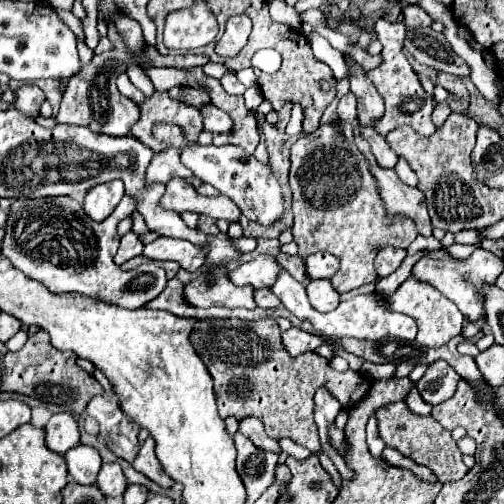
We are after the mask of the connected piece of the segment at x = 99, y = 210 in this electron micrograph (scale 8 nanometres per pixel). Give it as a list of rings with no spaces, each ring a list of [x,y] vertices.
[[[109,181],[109,183],[95,185],[85,195],[83,209],[95,221],[103,221],[105,217],[109,217],[113,213],[113,209],[117,207],[117,203],[121,201],[123,195],[125,195],[123,181]]]

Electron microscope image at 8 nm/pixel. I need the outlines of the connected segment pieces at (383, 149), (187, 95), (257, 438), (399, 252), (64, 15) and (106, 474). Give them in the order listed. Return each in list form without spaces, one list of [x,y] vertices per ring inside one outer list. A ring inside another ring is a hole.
[[[361,127],[361,135],[371,143],[371,151],[373,151],[373,155],[375,155],[375,159],[377,159],[377,163],[381,167],[395,167],[397,155],[391,151],[391,147],[387,145],[387,141],[377,131],[373,131],[369,127],[367,129]]]
[[[174,87],[168,90],[168,93],[171,98],[183,100],[184,103],[194,105],[197,108],[210,103],[210,99],[204,91]]]
[[[245,417],[245,419],[241,419],[241,421],[239,421],[239,433],[247,435],[259,449],[273,451],[273,453],[281,453],[277,441],[265,435],[263,423],[261,423],[259,419],[255,419],[255,417]]]
[[[385,247],[383,251],[379,251],[377,257],[375,257],[377,275],[379,277],[391,275],[401,265],[401,261],[405,259],[405,255],[407,255],[407,251],[405,249],[397,249],[397,247]]]
[[[54,7],[53,9],[55,9],[56,13],[59,17],[61,17],[63,23],[65,23],[73,31],[73,33],[75,33],[77,38],[85,42],[81,19],[76,17],[71,11],[65,11]]]
[[[103,463],[99,477],[97,477],[97,487],[105,497],[119,497],[127,489],[127,479],[119,467],[119,463]]]

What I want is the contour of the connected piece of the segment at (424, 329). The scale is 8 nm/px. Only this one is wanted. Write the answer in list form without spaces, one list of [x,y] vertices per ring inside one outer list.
[[[413,275],[407,281],[403,281],[393,295],[387,297],[387,303],[393,311],[411,315],[417,321],[417,325],[419,325],[417,343],[419,345],[441,347],[449,339],[453,339],[457,333],[461,333],[461,329],[463,329],[463,315],[457,309],[457,305],[453,305],[453,301],[449,301],[439,289],[435,289],[429,283],[417,281],[417,277],[413,277]]]

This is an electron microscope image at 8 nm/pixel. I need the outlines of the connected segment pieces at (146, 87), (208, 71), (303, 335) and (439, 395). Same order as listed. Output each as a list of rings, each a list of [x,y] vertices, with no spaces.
[[[129,65],[129,79],[131,79],[131,83],[133,83],[137,89],[141,89],[147,97],[149,97],[149,93],[155,91],[155,89],[153,89],[153,83],[149,81],[147,73],[145,73],[141,67]]]
[[[209,62],[207,65],[203,66],[203,71],[206,75],[215,77],[216,79],[221,79],[224,74],[229,73],[226,66],[213,62]]]
[[[291,327],[291,329],[283,331],[283,345],[285,345],[285,349],[291,355],[299,355],[299,353],[305,353],[305,351],[313,351],[321,343],[323,343],[323,339],[319,335],[307,333],[307,331],[297,329],[297,327]]]
[[[435,361],[429,365],[423,379],[417,381],[417,391],[429,405],[437,405],[455,393],[459,379],[459,373],[449,363]]]

